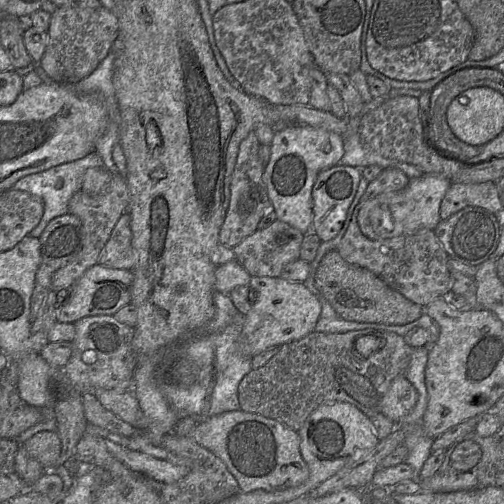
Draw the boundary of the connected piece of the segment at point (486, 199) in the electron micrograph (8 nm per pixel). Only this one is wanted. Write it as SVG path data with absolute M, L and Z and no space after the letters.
M451 182L440 205L441 220L447 219L465 207L482 208L492 214L503 209L495 182Z

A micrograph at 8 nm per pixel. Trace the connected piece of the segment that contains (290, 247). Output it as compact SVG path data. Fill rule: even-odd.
M277 219L265 229L257 229L233 249L235 260L252 277L280 277L284 268L299 258L305 233Z

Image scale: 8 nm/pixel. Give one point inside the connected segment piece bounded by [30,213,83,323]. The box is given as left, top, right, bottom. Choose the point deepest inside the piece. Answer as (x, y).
(62, 239)

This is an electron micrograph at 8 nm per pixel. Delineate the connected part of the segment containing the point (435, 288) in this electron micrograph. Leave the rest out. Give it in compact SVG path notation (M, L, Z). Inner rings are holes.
M358 213L352 215L345 235L337 250L350 264L367 269L404 297L426 308L435 299L451 292L449 256L443 249L434 230L420 231L393 238L375 240L366 237L358 224Z

